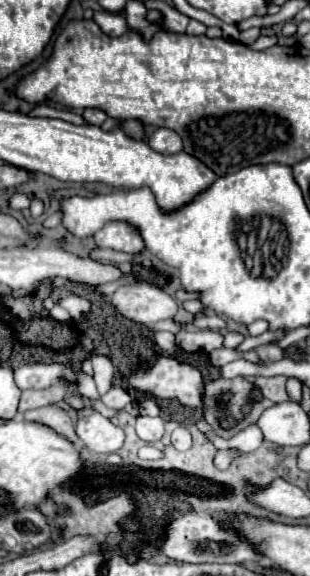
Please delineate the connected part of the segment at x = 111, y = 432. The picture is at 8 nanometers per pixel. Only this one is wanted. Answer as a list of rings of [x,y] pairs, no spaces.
[[[99,412],[79,418],[77,422],[77,436],[79,440],[95,454],[111,454],[123,446],[123,430],[115,426],[109,418],[101,416]]]

